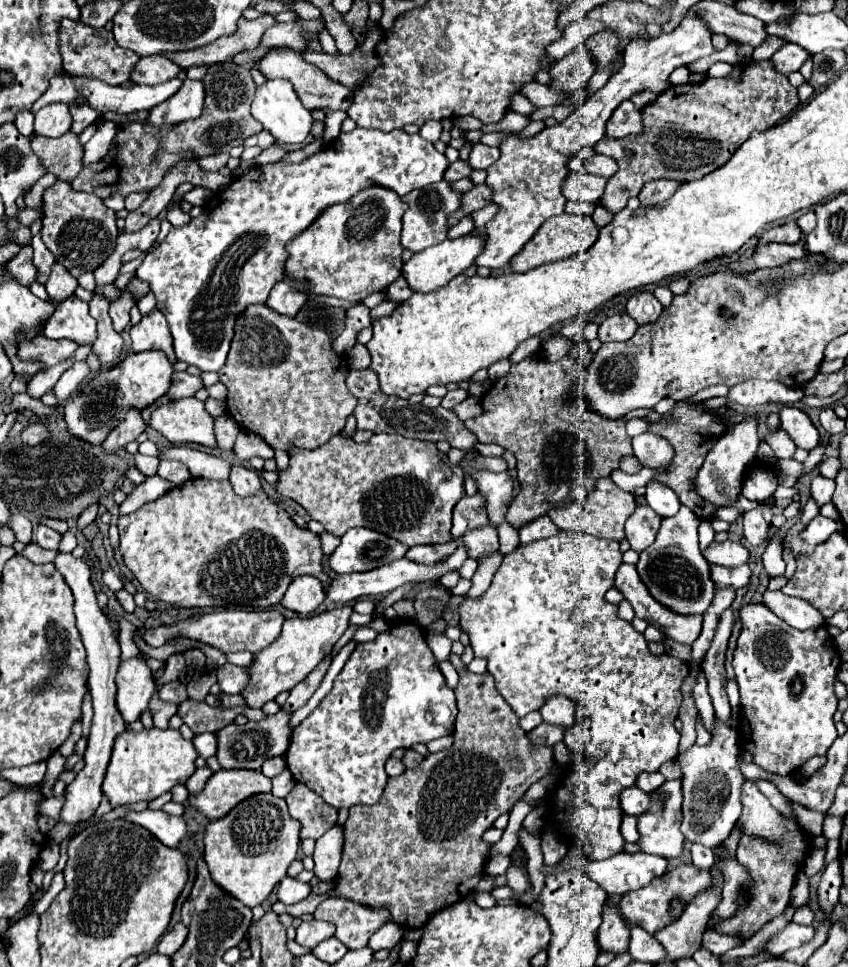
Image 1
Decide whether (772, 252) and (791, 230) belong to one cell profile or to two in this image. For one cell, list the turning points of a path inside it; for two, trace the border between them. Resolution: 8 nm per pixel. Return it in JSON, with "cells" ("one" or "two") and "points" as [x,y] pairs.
{"cells":"two","points":[[759,244],[767,244],[770,242],[795,244],[800,242]]}

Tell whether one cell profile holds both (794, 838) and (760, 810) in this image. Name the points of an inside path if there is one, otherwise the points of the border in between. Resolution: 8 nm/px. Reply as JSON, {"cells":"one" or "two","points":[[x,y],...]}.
{"cells":"two","points":[[744,834],[752,835],[758,838],[766,838],[767,841],[779,842],[780,838],[783,838],[786,833],[782,816]]}

